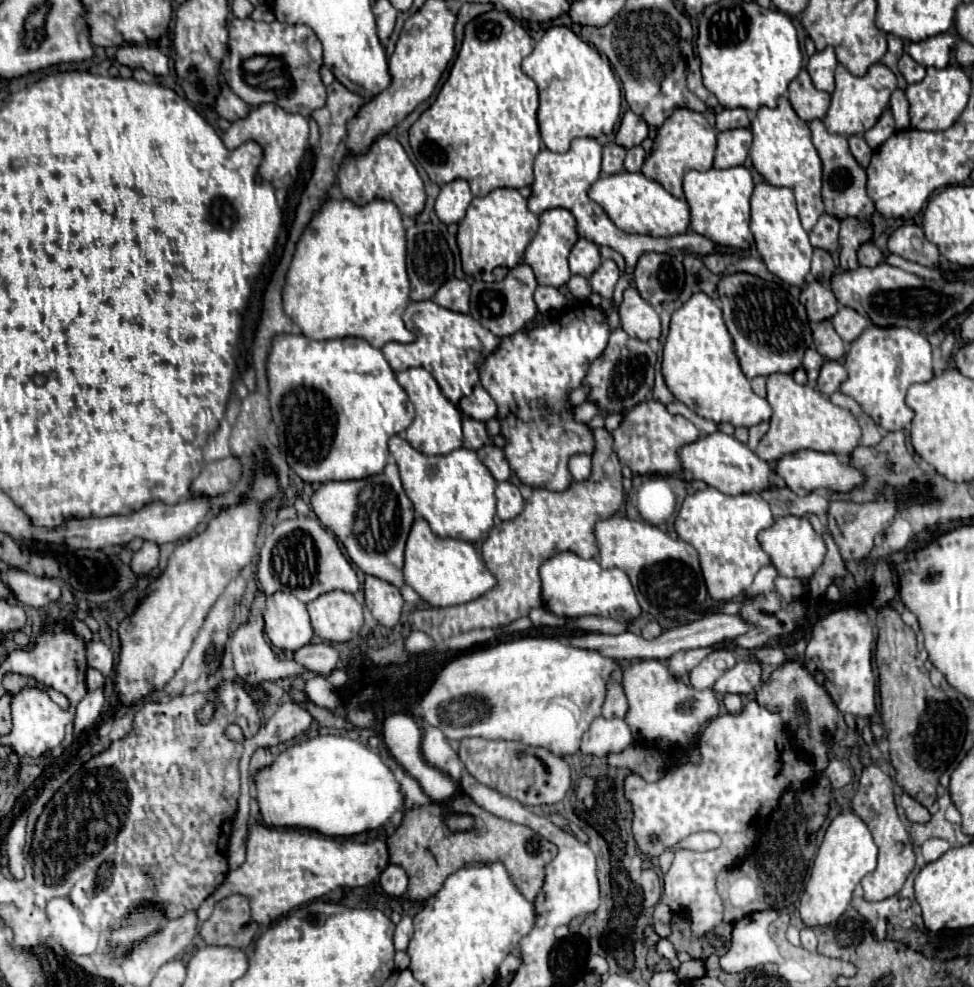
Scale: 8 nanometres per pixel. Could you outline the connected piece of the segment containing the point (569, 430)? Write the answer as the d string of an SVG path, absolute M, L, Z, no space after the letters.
M576 305L548 325L502 337L496 351L484 359L480 383L498 405L496 419L500 421L500 433L506 437L504 455L524 485L566 491L574 483L568 459L594 451L594 431L574 419L568 395L582 385L586 367L602 355L608 335L610 329L602 311Z

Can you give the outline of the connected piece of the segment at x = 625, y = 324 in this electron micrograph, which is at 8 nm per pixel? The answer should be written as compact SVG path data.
M628 287L624 291L624 299L618 307L618 315L622 321L622 329L628 335L640 341L660 337L660 317L656 309L640 297L636 287Z

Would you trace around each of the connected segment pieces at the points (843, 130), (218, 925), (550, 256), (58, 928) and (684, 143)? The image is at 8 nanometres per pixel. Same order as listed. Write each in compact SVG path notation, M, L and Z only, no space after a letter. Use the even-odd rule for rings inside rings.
M874 63L866 75L856 77L844 65L836 67L836 89L832 93L830 107L822 119L828 133L838 135L860 135L866 133L878 117L884 113L884 109L890 105L890 93L896 89L896 75L882 63Z
M232 895L216 903L214 913L202 923L200 935L208 945L248 947L258 933L258 923L250 915L248 899Z
M548 209L540 215L540 229L530 241L530 245L524 251L524 261L534 269L538 285L550 285L550 287L562 287L570 279L568 269L568 255L572 245L576 243L576 219L566 209Z
M52 899L46 907L52 939L74 955L90 955L98 947L98 933L88 929L68 899Z
M676 109L658 129L652 151L642 165L642 173L648 179L658 181L676 199L684 199L682 177L692 169L710 169L714 161L714 149L716 149L716 133L708 125L706 117L692 109Z

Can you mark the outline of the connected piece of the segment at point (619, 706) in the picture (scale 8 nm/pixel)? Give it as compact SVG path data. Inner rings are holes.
M617 673L608 681L608 695L606 695L606 701L604 701L604 707L602 707L602 715L606 719L610 717L624 717L628 711L628 701L626 701L626 695L624 695L624 689L621 685L621 673Z

